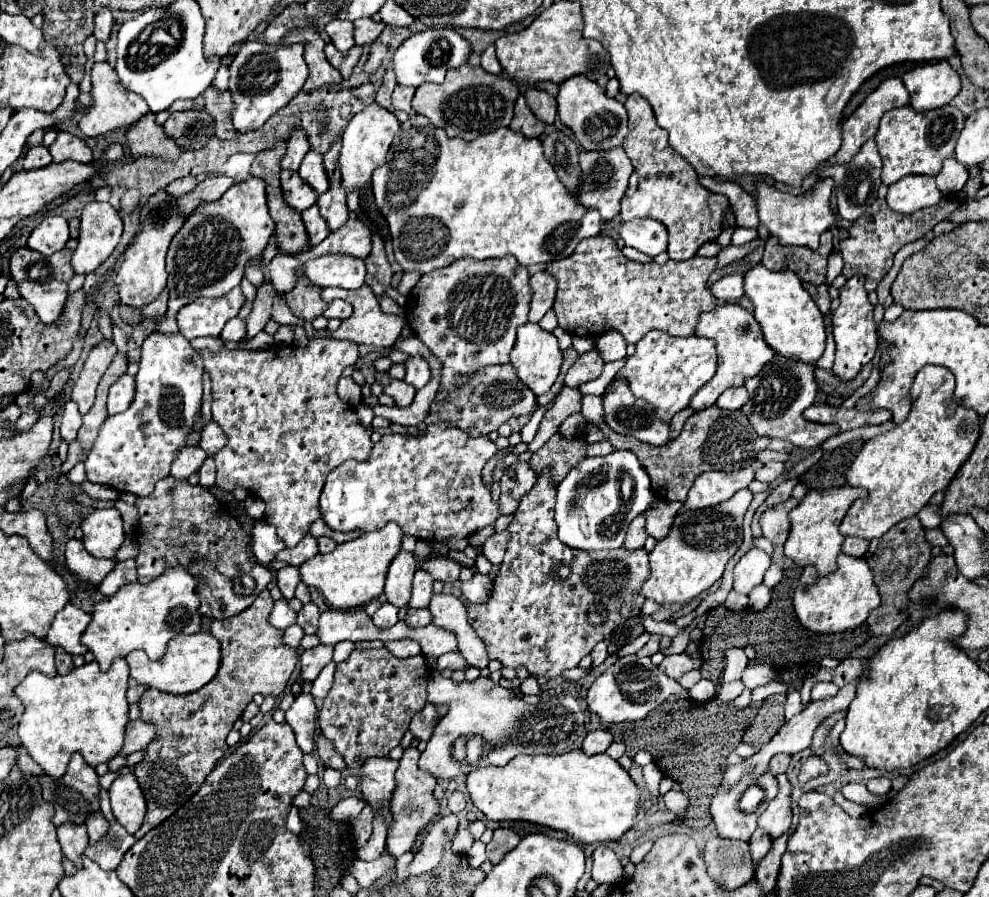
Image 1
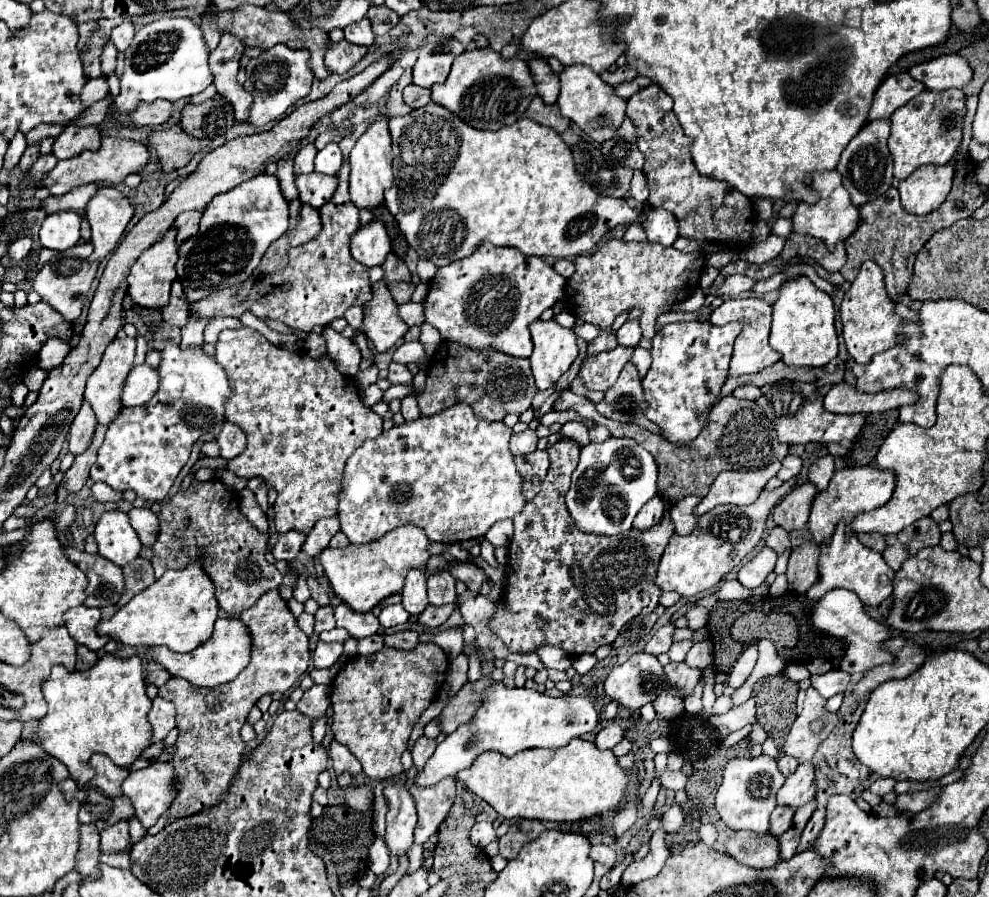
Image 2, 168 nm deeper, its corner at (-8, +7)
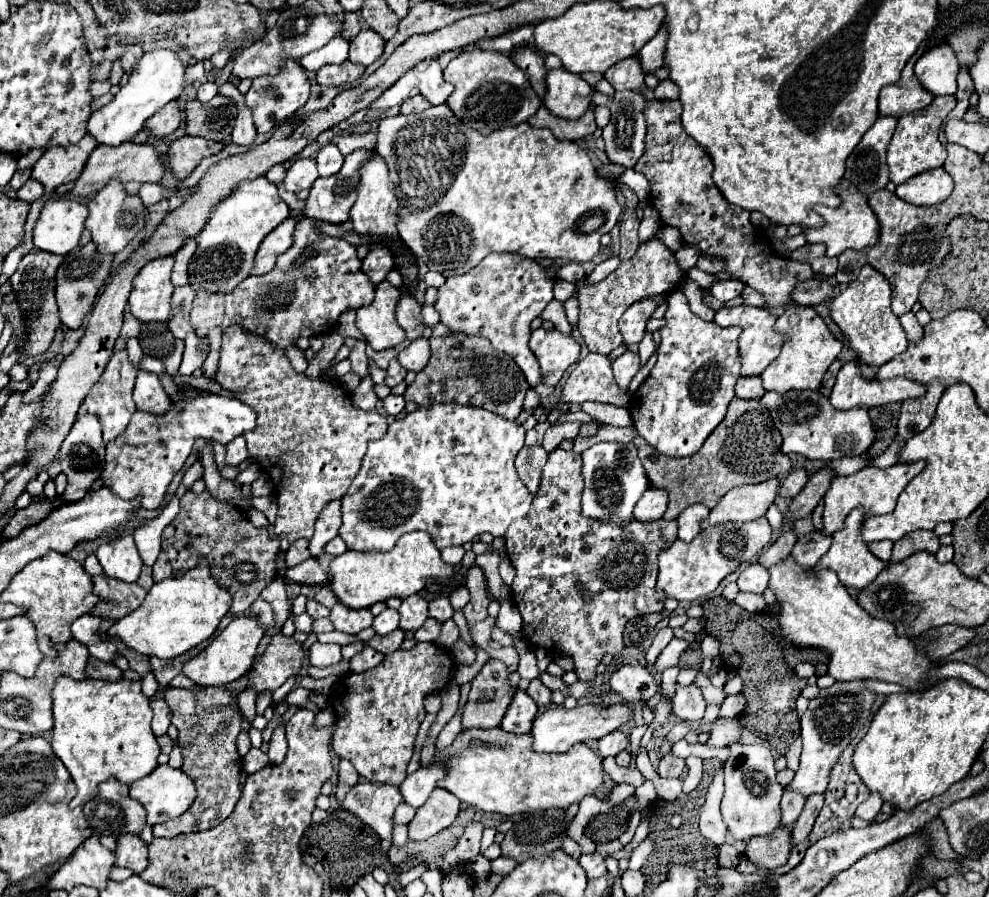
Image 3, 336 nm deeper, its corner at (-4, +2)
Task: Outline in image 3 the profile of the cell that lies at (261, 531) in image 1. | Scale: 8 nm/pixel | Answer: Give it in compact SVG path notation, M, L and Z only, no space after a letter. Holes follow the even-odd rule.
M298 540L294 544L290 544L288 552L286 552L286 564L288 566L296 566L304 560L308 560L310 554L308 554L308 540Z

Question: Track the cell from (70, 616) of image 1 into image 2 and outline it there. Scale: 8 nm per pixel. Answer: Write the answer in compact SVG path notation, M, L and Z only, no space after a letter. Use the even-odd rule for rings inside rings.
M78 605L64 613L64 625L70 633L70 637L92 651L102 649L108 643L108 637L96 635L96 625L100 621L100 609Z

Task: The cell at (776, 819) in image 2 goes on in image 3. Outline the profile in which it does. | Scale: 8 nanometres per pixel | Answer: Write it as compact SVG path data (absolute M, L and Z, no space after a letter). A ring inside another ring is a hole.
M784 790L782 796L782 826L792 826L804 808L806 796L794 790Z

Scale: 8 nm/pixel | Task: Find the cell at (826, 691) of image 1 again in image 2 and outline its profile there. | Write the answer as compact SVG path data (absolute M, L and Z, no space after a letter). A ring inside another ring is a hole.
M832 669L824 675L812 675L810 681L812 681L812 687L817 689L821 696L829 699L836 693L846 691L848 685L850 685L850 675L844 673L842 669Z

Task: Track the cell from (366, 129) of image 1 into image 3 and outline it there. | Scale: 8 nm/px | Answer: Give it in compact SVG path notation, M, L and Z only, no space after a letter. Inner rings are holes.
M374 154L362 168L360 168L360 186L358 186L358 198L350 210L350 220L354 224L354 230L358 234L370 234L374 238L384 238L384 236L396 236L396 224L398 224L398 198L394 184L388 176L388 168L384 160Z

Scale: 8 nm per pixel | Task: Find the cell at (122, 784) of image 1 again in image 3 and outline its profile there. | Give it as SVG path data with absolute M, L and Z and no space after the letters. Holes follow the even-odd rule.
M162 764L146 778L136 780L130 796L146 808L148 824L154 826L184 814L196 798L196 786L182 770Z

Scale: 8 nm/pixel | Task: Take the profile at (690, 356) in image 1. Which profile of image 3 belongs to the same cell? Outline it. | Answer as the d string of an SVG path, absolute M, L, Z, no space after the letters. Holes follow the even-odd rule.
M674 290L667 298L668 309L665 313L664 328L660 328L660 348L658 348L658 360L654 368L650 370L650 376L646 382L632 394L628 412L634 420L634 428L638 434L660 454L664 456L692 456L700 450L704 440L712 434L712 430L724 420L726 408L730 400L736 396L734 386L740 378L740 356L738 356L738 336L740 328L722 328L714 322L706 322L698 318L690 310L688 300L682 290Z

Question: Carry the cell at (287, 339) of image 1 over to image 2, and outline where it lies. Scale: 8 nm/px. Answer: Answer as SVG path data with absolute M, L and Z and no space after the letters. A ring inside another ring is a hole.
M344 163L338 173L338 189L332 195L332 199L320 207L322 217L322 233L320 237L292 247L288 251L288 267L282 273L258 277L252 293L244 303L238 303L236 291L238 287L226 287L222 291L214 291L206 299L200 299L192 303L192 309L200 317L218 317L218 315L230 315L240 317L244 311L252 311L256 317L270 317L276 321L286 323L288 327L310 333L314 325L328 325L332 319L342 317L344 311L350 305L364 305L372 299L370 291L370 279L368 279L368 267L360 265L350 255L350 237L360 227L358 207L352 205L348 195L348 173L350 163Z

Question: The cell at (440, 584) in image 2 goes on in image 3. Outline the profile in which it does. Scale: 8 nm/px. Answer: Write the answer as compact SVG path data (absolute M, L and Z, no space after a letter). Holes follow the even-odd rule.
M436 598L430 602L430 618L438 620L438 622L446 622L448 618L452 618L454 608L450 606L448 598Z

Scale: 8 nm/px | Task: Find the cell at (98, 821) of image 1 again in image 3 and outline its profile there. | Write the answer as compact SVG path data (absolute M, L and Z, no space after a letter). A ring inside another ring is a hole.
M122 834L116 848L116 866L130 868L134 874L142 874L148 866L148 844L136 834Z

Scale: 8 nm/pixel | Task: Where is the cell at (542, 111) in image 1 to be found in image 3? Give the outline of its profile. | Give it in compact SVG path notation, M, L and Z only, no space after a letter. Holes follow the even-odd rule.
M516 46L512 60L516 62L518 68L524 70L526 78L530 80L534 92L544 98L544 78L546 78L546 66L544 66L544 56L538 54L536 50L532 50L530 46Z

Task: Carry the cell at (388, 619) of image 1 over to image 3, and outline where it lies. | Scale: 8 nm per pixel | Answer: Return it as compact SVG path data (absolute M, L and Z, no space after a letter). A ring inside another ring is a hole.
M386 608L382 614L374 616L372 628L376 634L390 634L392 630L396 630L398 628L398 610Z

